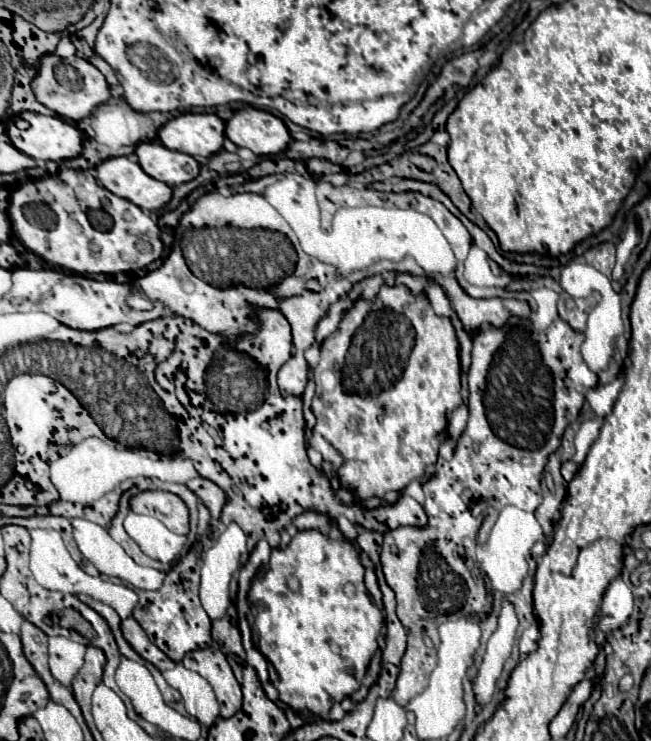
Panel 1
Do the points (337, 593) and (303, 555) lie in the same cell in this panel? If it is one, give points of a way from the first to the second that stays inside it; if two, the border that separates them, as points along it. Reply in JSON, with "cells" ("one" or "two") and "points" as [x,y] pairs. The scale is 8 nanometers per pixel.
{"cells":"one","points":[[317,577]]}

